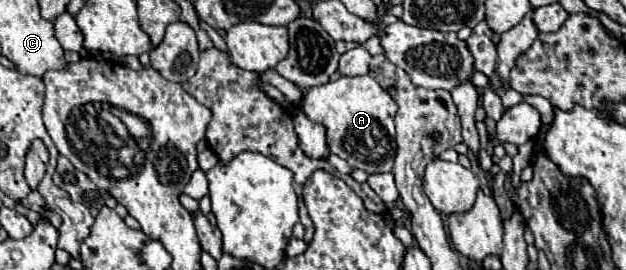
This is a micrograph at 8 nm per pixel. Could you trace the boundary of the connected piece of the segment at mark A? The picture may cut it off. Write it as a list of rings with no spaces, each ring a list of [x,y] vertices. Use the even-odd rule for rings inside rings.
[[[339,76],[335,80],[329,80],[327,84],[309,88],[305,92],[305,100],[303,100],[303,112],[307,114],[309,120],[319,122],[327,128],[327,144],[331,148],[333,154],[337,154],[339,158],[347,160],[353,168],[361,168],[367,174],[373,172],[391,172],[393,168],[393,158],[395,158],[395,114],[397,114],[397,104],[395,100],[389,96],[389,92],[385,88],[379,86],[379,82],[375,78],[367,76]]]

